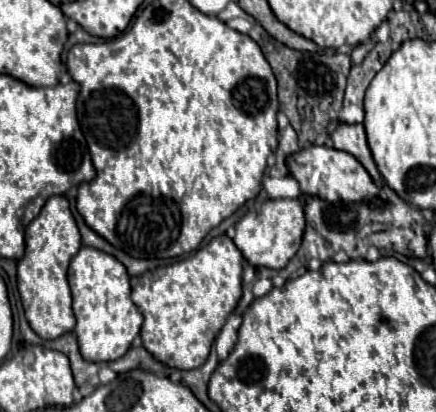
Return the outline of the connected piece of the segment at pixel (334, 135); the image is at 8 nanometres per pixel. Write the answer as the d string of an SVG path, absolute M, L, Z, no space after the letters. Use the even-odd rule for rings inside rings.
M338 123L336 129L330 133L330 139L332 139L332 147L334 149L342 149L350 155L354 155L362 165L364 169L370 173L370 177L380 183L382 177L374 165L374 159L372 159L372 153L368 149L368 143L366 143L366 133L364 133L364 125L360 123L354 123L354 125L348 125L348 123Z

